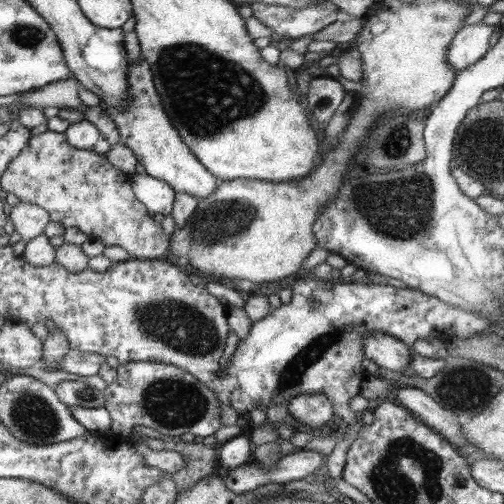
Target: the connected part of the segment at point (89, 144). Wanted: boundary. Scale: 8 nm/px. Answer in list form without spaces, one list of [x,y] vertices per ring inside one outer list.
[[[84,119],[70,124],[63,133],[68,141],[80,150],[93,150],[105,155],[111,147],[98,128]]]

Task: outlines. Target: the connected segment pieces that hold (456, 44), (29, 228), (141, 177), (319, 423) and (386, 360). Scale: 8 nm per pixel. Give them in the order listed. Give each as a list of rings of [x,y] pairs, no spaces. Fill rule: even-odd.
[[[482,21],[464,25],[454,35],[446,53],[448,64],[454,72],[458,73],[480,60],[490,48],[492,33],[498,31],[499,26],[487,26]]]
[[[20,201],[18,205],[10,208],[10,222],[17,234],[25,241],[41,236],[45,232],[46,225],[51,221],[46,210],[29,202]]]
[[[135,173],[133,187],[137,197],[154,214],[170,214],[175,201],[175,190],[162,180],[158,180],[149,174]]]
[[[300,394],[286,405],[293,419],[302,426],[326,429],[334,425],[332,403],[323,394]]]
[[[382,331],[365,334],[364,351],[379,367],[393,371],[403,371],[411,357],[410,346]]]

